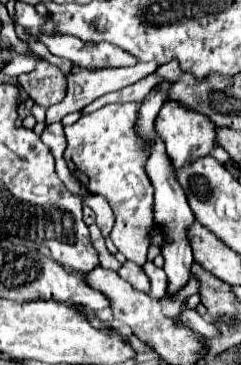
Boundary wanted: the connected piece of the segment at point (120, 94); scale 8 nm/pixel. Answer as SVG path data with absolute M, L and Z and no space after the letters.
M149 75L149 77L145 77L145 79L141 79L141 81L137 81L137 83L133 83L133 85L129 85L129 87L123 87L123 89L119 89L119 91L115 91L115 93L107 93L107 95L103 95L103 97L99 97L97 101L93 101L91 105L87 105L85 109L81 109L81 113L85 115L85 113L93 113L97 107L103 107L103 105L107 105L107 103L125 103L125 101L141 101L141 99L145 99L145 95L155 87L155 83L159 83L161 79L157 79L155 75Z

